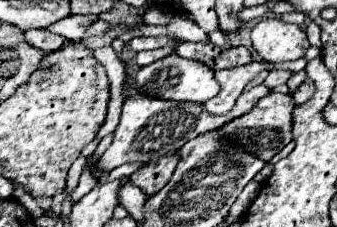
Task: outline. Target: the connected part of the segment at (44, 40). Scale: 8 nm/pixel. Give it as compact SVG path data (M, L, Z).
M31 29L31 31L25 31L25 39L27 39L29 45L33 45L33 47L45 51L45 53L55 51L55 49L63 47L63 43L65 43L63 37L53 35L47 29Z

